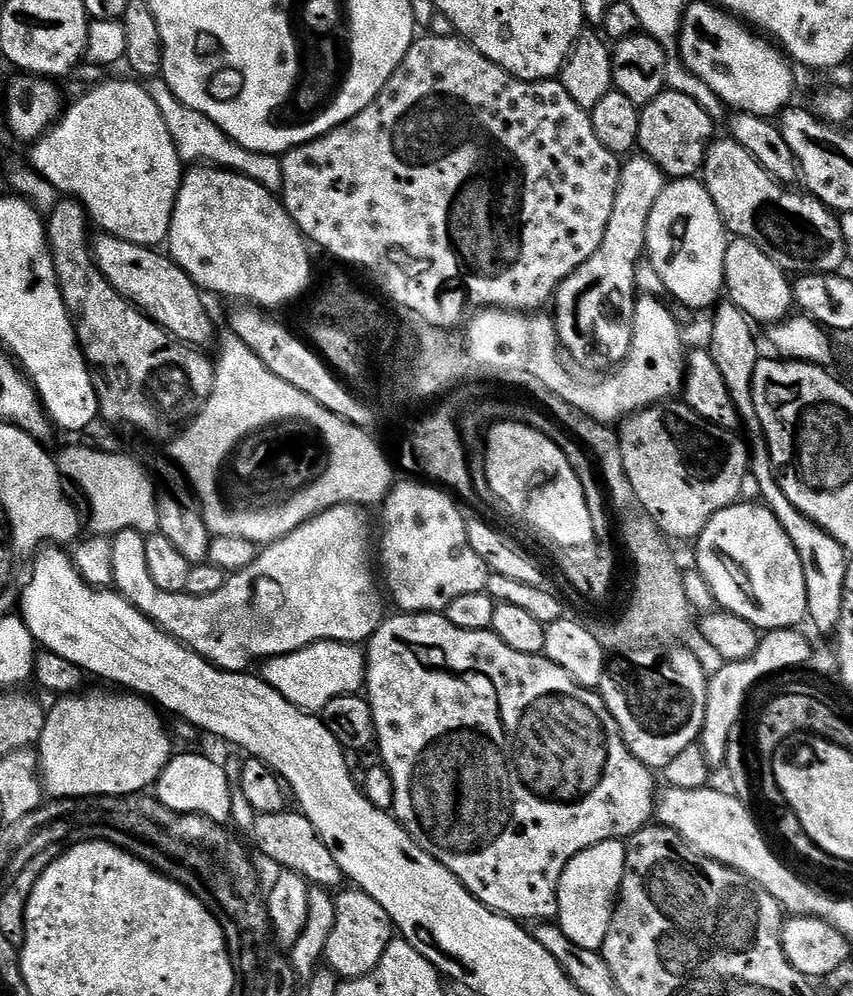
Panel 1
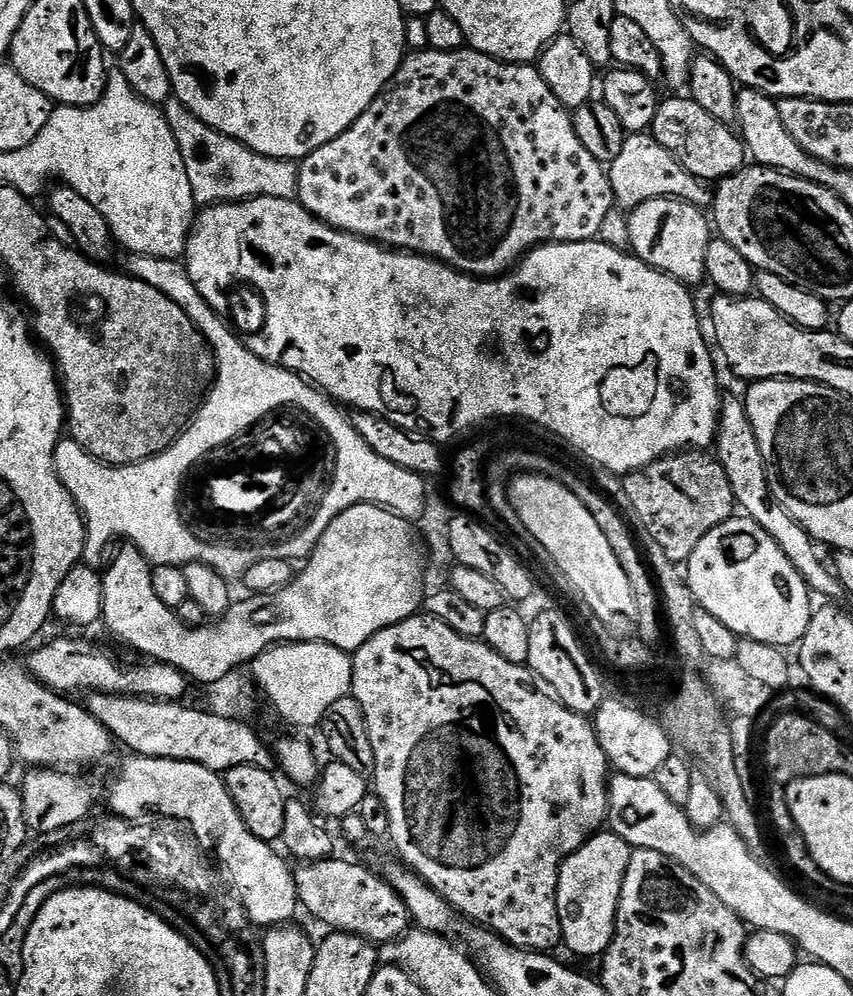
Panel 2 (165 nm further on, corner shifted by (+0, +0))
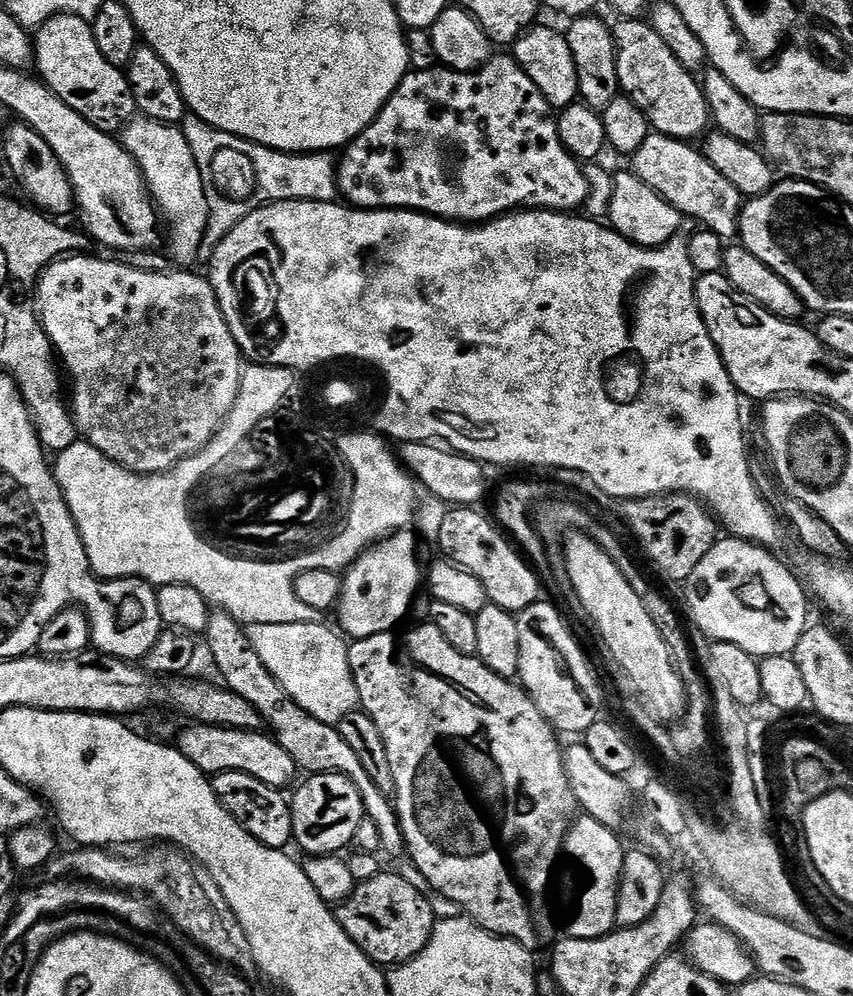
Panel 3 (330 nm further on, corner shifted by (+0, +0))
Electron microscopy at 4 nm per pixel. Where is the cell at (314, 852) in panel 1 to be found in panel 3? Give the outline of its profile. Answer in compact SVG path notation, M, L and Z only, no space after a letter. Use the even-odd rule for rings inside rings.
M381 871L359 883L350 897L335 909L339 924L359 948L378 966L394 966L412 960L429 944L436 917L426 896L398 872Z

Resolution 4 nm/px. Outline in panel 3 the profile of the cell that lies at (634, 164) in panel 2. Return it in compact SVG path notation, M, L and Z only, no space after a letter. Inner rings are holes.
M653 131L638 146L638 150L630 157L630 170L646 186L654 189L670 206L680 211L681 217L696 218L707 231L718 234L725 242L737 239L740 231L740 209L742 197L738 189L730 186L714 166L704 157L703 151L691 143L676 140L672 136L664 136Z

